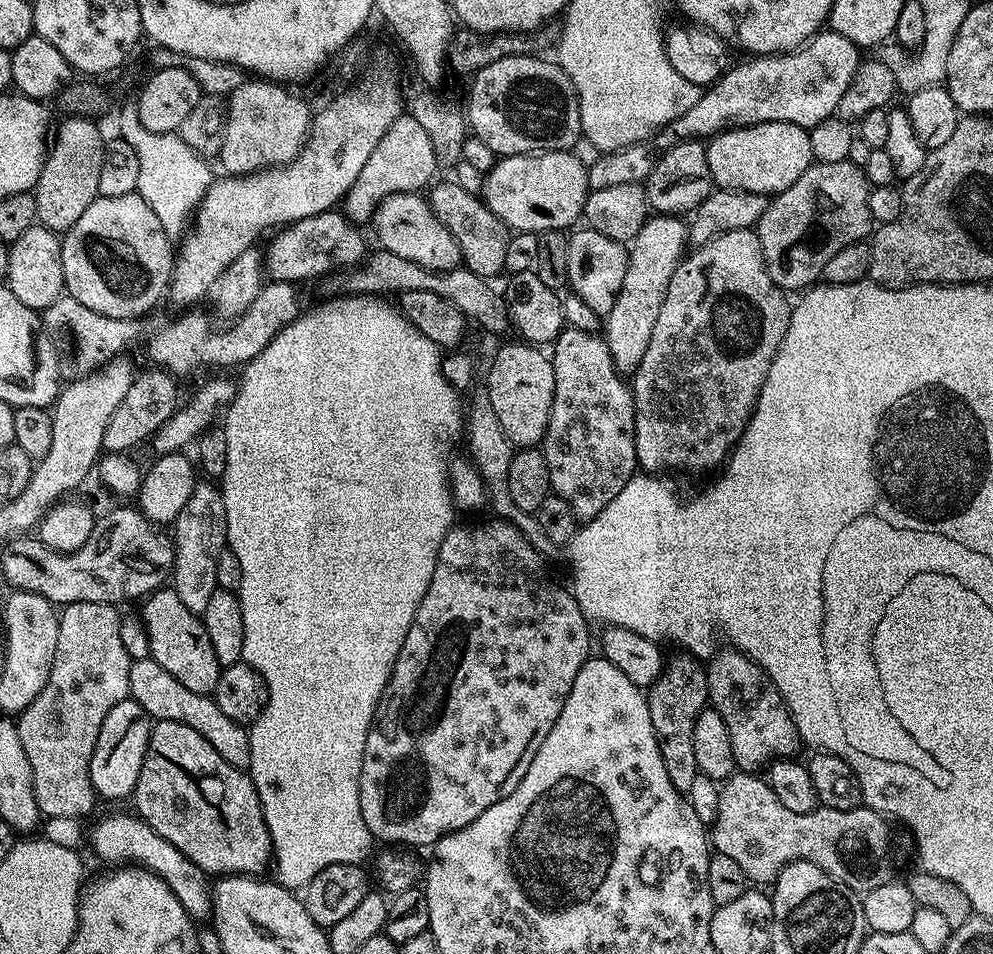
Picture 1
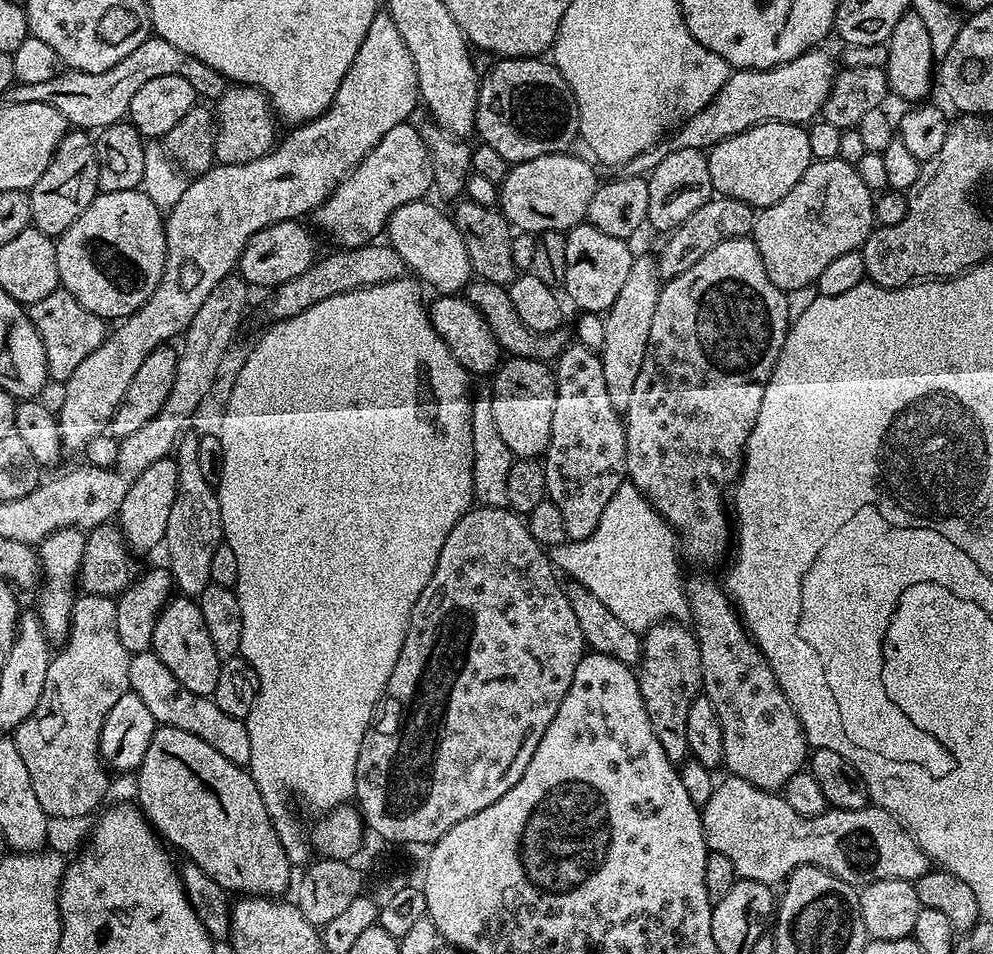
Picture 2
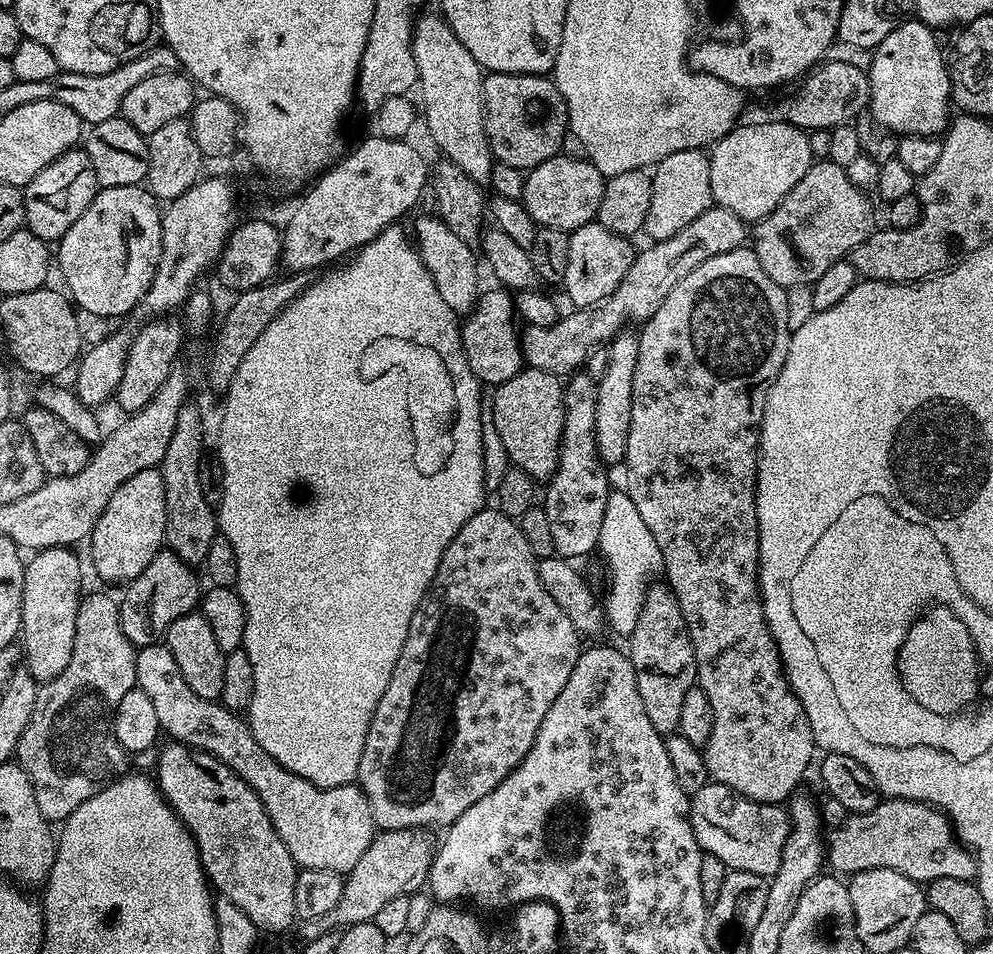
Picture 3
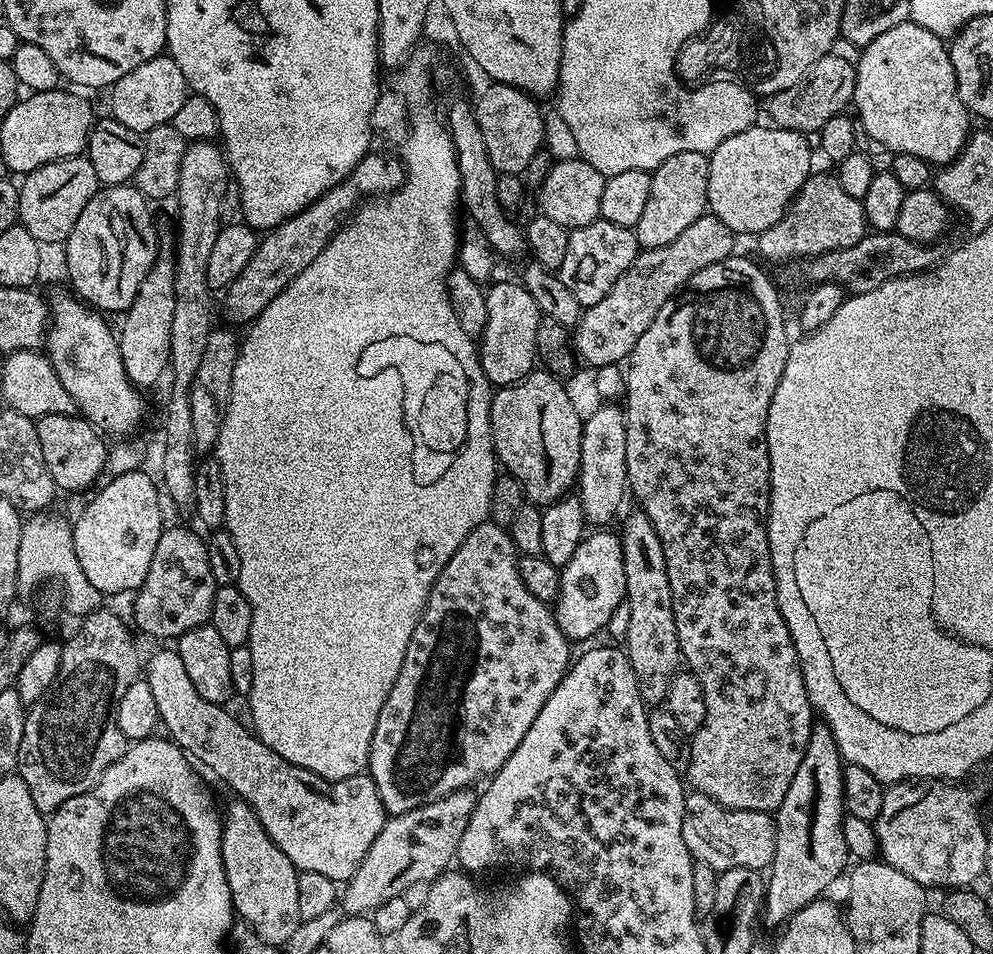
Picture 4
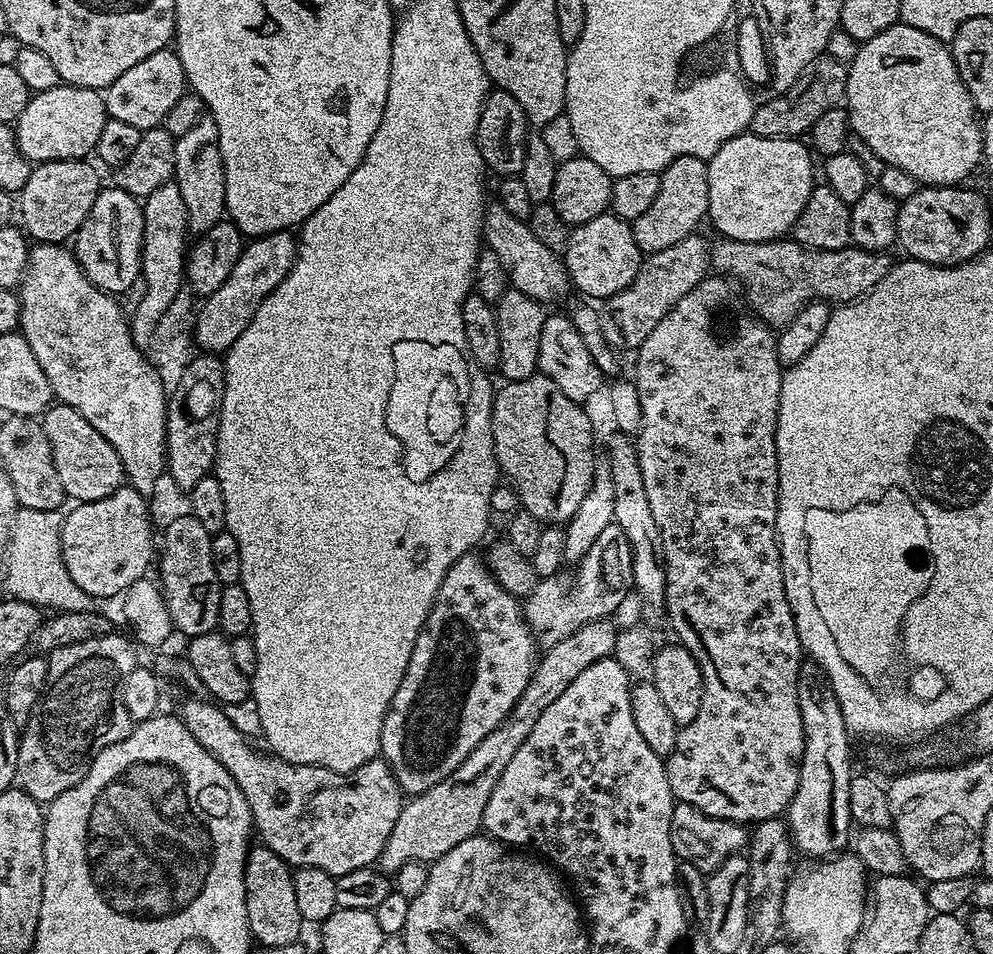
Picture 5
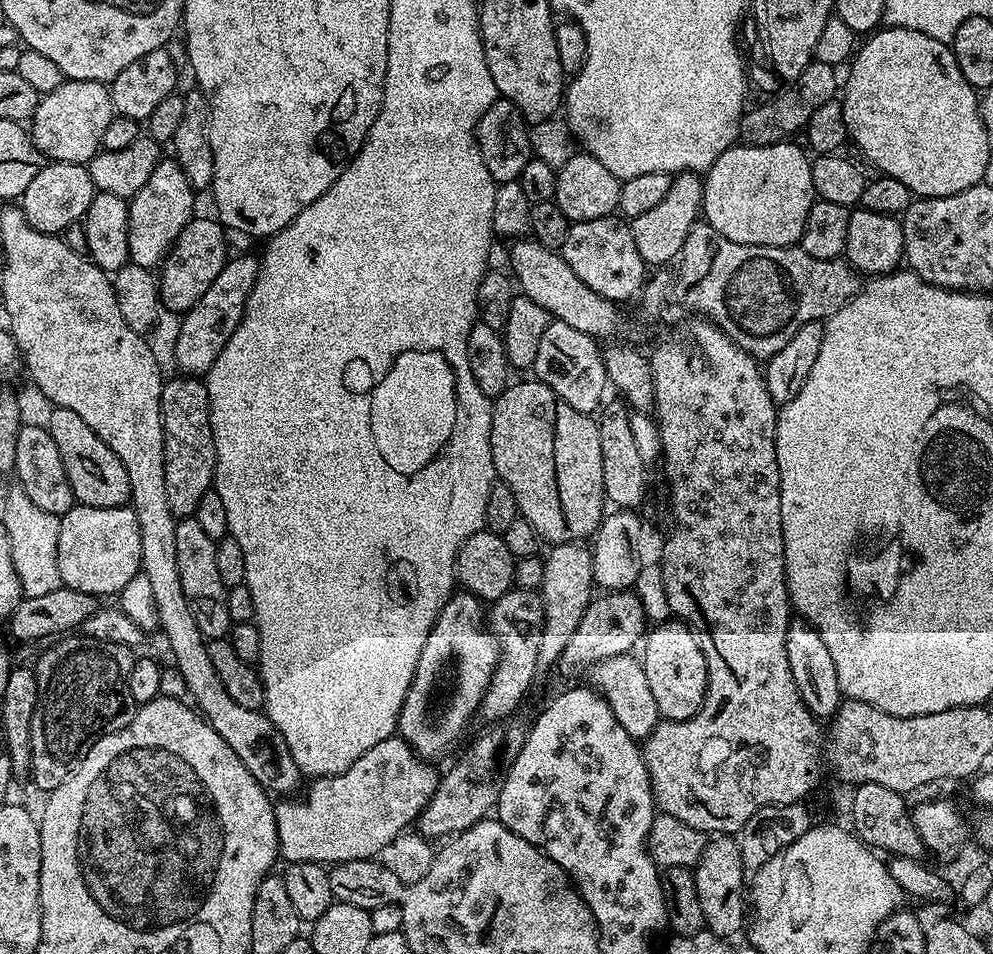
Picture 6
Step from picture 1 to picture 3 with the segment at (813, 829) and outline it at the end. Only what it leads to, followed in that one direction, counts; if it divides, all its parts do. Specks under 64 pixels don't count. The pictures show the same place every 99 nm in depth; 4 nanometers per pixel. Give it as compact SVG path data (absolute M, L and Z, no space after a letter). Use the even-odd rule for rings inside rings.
M710 782L691 793L688 821L701 853L718 858L733 872L749 872L765 878L776 875L790 831L787 807L763 804L738 794L730 786ZM888 798L874 806L874 810L849 815L839 828L827 833L826 860L837 868L837 873L889 868L917 882L938 878L972 880L977 875L975 859L956 839L952 821L943 812L919 800Z

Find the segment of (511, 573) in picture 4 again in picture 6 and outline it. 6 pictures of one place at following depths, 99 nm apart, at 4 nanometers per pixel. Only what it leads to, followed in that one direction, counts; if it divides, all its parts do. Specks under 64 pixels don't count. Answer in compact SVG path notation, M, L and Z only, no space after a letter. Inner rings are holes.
M457 591L438 614L410 690L402 702L398 735L425 762L436 762L464 736L468 723L481 711L484 695L500 661L500 643L486 623L486 608L480 597Z

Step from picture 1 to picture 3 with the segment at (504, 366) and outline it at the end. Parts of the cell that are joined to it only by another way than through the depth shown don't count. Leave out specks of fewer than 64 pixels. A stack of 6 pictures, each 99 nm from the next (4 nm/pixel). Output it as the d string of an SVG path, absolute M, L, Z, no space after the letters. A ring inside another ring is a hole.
M525 367L514 378L510 378L510 382L499 385L491 393L493 422L503 445L506 446L506 454L515 467L530 474L537 482L544 482L552 477L560 461L560 439L564 429L564 389L561 377L546 374L546 370Z

